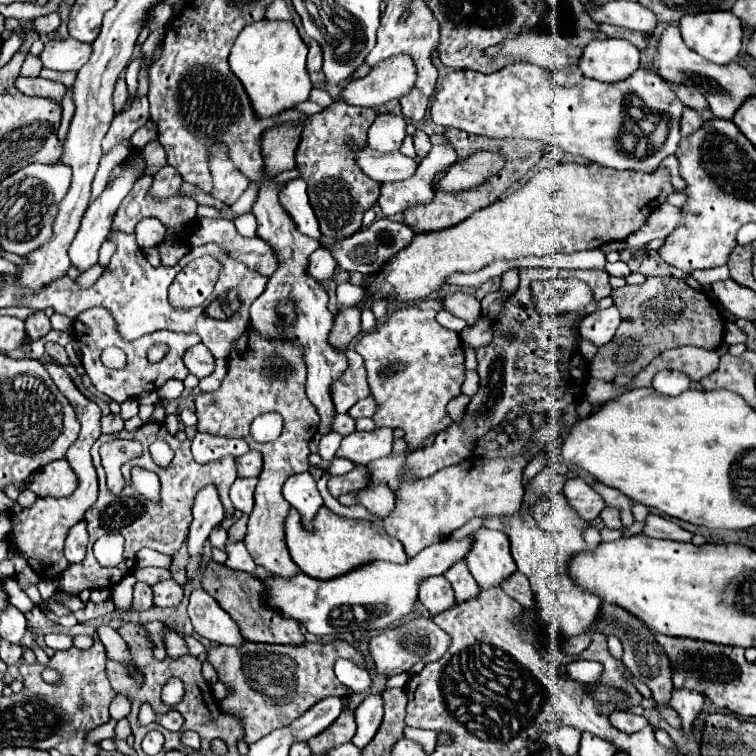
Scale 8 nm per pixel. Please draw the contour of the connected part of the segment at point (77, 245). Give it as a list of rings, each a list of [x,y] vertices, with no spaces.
[[[140,149],[134,151],[134,155],[124,163],[124,169],[120,171],[120,175],[116,175],[112,179],[112,183],[102,191],[102,195],[98,199],[94,199],[90,205],[88,205],[88,211],[84,213],[84,219],[82,219],[82,225],[80,225],[80,231],[76,235],[76,239],[72,241],[70,245],[70,259],[72,259],[72,265],[76,265],[80,271],[86,271],[90,269],[94,263],[98,263],[98,249],[100,245],[104,243],[104,239],[108,237],[110,233],[110,227],[112,227],[112,219],[116,215],[116,209],[118,205],[122,203],[122,199],[130,193],[132,185],[136,183],[136,179],[140,179],[146,171],[146,161],[144,161],[144,153]]]

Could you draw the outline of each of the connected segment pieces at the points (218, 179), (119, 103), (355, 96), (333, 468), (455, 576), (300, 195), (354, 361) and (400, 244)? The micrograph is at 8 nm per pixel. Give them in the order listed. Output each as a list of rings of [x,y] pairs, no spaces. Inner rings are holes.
[[[220,141],[208,147],[208,161],[214,181],[210,195],[224,205],[234,205],[238,197],[248,189],[250,181],[232,165],[232,161],[227,157],[227,146]]]
[[[120,77],[118,83],[116,83],[116,91],[114,91],[114,107],[116,107],[116,113],[124,107],[124,101],[126,101],[126,81]]]
[[[406,53],[392,55],[374,67],[366,77],[342,89],[342,101],[358,107],[376,107],[410,93],[416,85],[416,67]]]
[[[334,457],[334,459],[330,461],[330,467],[326,469],[326,473],[328,473],[330,477],[334,477],[334,475],[346,475],[346,473],[350,473],[352,469],[354,469],[354,463],[352,463],[352,461]]]
[[[464,561],[456,563],[450,567],[450,571],[444,573],[444,577],[450,581],[454,595],[456,595],[456,603],[464,603],[470,601],[472,597],[476,597],[480,593],[478,583],[474,581],[474,577],[468,573],[468,567],[464,565]]]
[[[294,179],[294,181],[286,183],[286,187],[280,193],[280,203],[292,215],[294,223],[298,225],[298,229],[304,235],[308,235],[312,239],[320,239],[322,237],[322,233],[318,229],[316,215],[314,215],[314,211],[310,207],[308,195],[306,195],[306,181]]]
[[[346,351],[348,357],[348,371],[340,377],[340,381],[332,387],[332,401],[336,405],[338,413],[348,413],[348,409],[370,395],[368,383],[366,383],[366,369],[364,369],[364,359],[354,351]]]
[[[376,219],[370,227],[360,229],[358,233],[354,233],[352,237],[346,239],[338,239],[336,243],[326,243],[320,241],[322,247],[326,247],[332,257],[336,259],[338,267],[344,271],[358,271],[364,275],[374,275],[378,273],[400,249],[404,249],[404,245],[410,245],[414,233],[410,227],[406,227],[404,223],[394,223],[390,219]]]

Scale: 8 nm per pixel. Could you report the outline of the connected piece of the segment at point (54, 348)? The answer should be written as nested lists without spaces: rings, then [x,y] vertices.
[[[46,343],[46,353],[48,353],[58,365],[62,365],[62,367],[70,365],[70,359],[68,359],[64,347],[60,347],[58,343]]]

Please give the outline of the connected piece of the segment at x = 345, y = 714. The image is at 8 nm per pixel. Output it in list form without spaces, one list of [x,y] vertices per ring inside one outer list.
[[[344,709],[340,713],[340,717],[328,727],[324,729],[324,733],[312,737],[310,747],[312,747],[312,753],[320,755],[324,753],[324,749],[332,749],[332,747],[338,747],[342,743],[348,743],[356,733],[356,721],[354,721],[354,711],[352,709]]]

